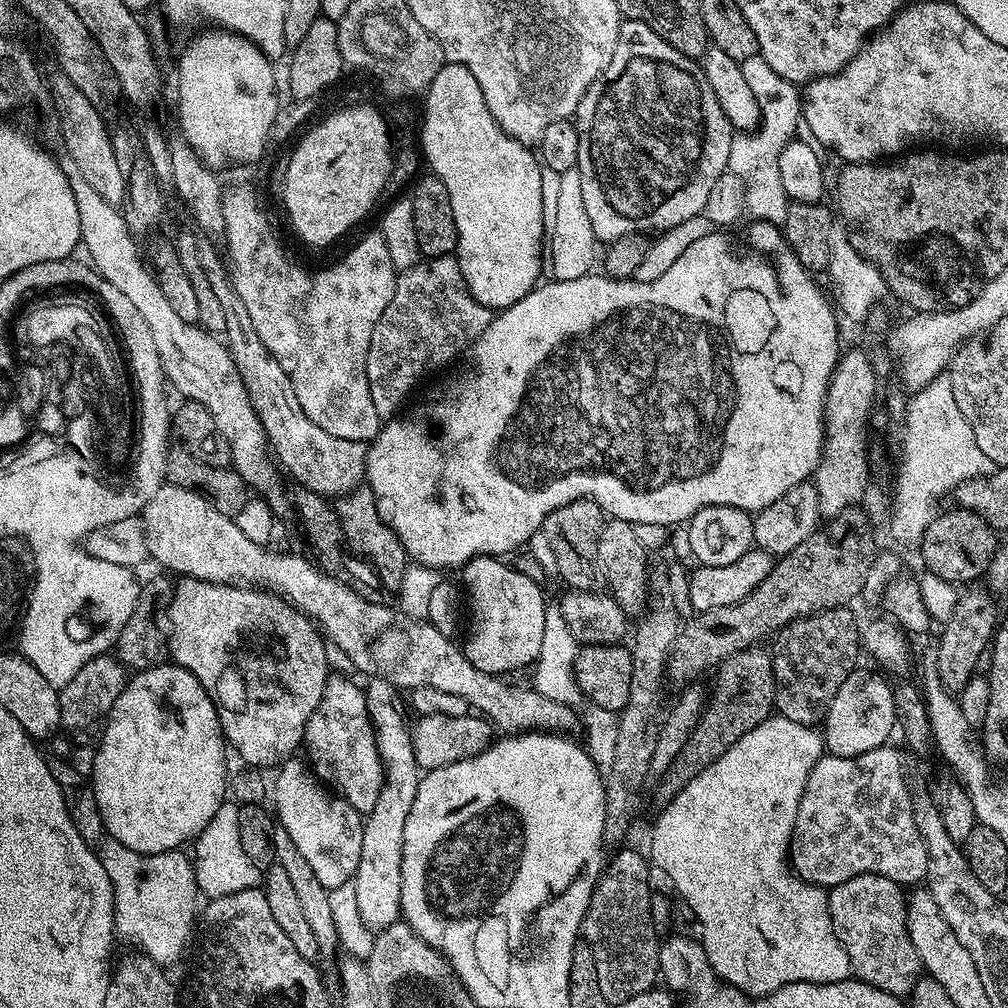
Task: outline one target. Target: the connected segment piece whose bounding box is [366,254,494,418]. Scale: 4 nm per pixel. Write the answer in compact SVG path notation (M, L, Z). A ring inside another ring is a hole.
M455 255L434 256L421 259L412 268L403 269L397 275L394 298L390 298L390 306L382 310L382 318L378 318L378 326L372 335L372 345L366 358L366 378L370 382L370 402L374 402L374 410L382 418L392 418L401 411L404 399L416 388L416 383L423 376L444 368L455 356L469 351L473 342L490 326L493 309L482 306L470 294L466 282L460 273L460 261Z

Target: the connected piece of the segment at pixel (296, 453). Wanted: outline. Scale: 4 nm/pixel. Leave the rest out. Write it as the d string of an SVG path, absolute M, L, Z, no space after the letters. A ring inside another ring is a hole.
M198 239L198 262L202 270L206 270L206 279L218 298L226 317L226 330L222 333L226 347L236 363L236 369L252 406L268 439L269 449L278 461L279 467L296 479L301 488L308 488L325 498L347 496L355 488L361 487L368 470L368 444L362 440L350 438L334 438L334 434L326 434L322 426L318 426L302 410L302 402L298 402L298 394L294 394L294 386L290 386L290 378L286 378L286 370L278 366L276 359L266 350L262 338L258 338L258 330L254 330L254 321L246 310L246 302L234 290L231 275L225 261L211 248L209 241Z

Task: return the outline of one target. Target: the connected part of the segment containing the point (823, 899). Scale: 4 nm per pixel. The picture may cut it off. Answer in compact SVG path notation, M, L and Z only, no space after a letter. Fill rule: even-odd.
M773 714L763 720L754 730L742 734L718 762L706 766L708 772L688 788L684 795L676 800L672 808L666 813L655 817L656 825L652 828L652 856L656 864L668 875L670 883L676 887L676 892L688 903L690 911L696 915L700 923L699 935L706 950L706 958L710 966L716 971L724 983L734 986L738 991L745 992L750 997L769 996L774 990L778 990L787 984L794 982L814 982L815 984L829 984L830 982L842 982L852 976L850 958L842 946L842 942L834 934L834 926L830 922L830 910L828 909L828 893L819 884L809 884L808 881L800 879L794 874L790 867L790 849L794 844L792 831L798 818L798 802L804 793L804 787L808 781L810 770L819 762L820 757L825 755L826 747L823 735L811 724L799 724L790 722L783 714Z

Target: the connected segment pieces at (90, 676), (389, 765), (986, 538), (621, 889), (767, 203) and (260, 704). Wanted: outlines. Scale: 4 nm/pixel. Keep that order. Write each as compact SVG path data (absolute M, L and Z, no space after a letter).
M115 655L92 656L70 682L66 682L60 693L60 728L76 744L95 746L104 737L104 727L108 721L114 702L118 702L118 694L122 694L124 685L130 679L129 673Z
M372 678L367 683L364 697L372 727L376 730L378 754L384 763L384 785L378 794L374 810L367 813L364 820L362 858L358 858L354 890L358 897L358 911L362 913L362 922L366 922L368 928L379 930L401 919L402 834L406 830L410 806L414 806L414 794L418 794L422 770L414 758L409 721L404 721L404 712L400 709L401 693L385 680Z
M952 506L949 512L944 512L941 516L940 513L933 515L919 540L918 549L925 564L923 567L955 586L968 584L979 576L981 579L987 573L997 550L996 536L997 529L991 528L977 512Z
M621 847L614 860L609 859L607 861L606 867L600 874L600 879L596 881L596 889L592 892L592 897L590 898L590 906L588 907L588 914L586 917L587 927L583 929L582 940L590 946L590 950L594 950L594 963L598 965L598 986L602 990L602 998L606 998L609 1005L619 1006L622 1002L626 1002L626 998L634 998L634 994L642 994L643 992L648 992L650 989L657 987L658 977L660 976L660 946L662 943L661 937L656 937L656 932L658 932L658 926L654 922L652 917L652 898L654 895L654 889L652 889L652 884L648 881L648 864L649 861L646 859L644 861L644 856L640 852L635 852L632 848Z
M765 115L759 128L751 132L733 135L730 142L728 171L738 174L746 186L747 215L753 221L761 220L767 224L783 226L786 222L786 210L790 203L786 190L782 190L782 178L778 171L778 154L788 141L795 137L795 126L791 119L783 120L780 116Z
M185 576L175 581L174 591L170 596L171 600L172 605L168 608L168 620L172 623L172 637L169 635L166 640L171 663L177 664L179 668L190 670L190 674L194 674L194 678L198 678L198 682L202 682L206 694L210 694L214 706L218 710L218 718L224 731L227 747L236 748L237 754L240 755L239 759L243 763L251 764L252 767L261 770L269 770L268 768L272 767L275 769L277 765L295 753L292 751L296 747L299 749L303 745L306 722L310 722L310 714L314 714L314 710L318 706L318 702L322 702L322 694L326 690L326 682L330 675L330 669L328 669L329 645L319 627L294 605L289 604L285 597L278 596L269 590L261 590L256 586L211 584L205 580L196 580L193 576Z

